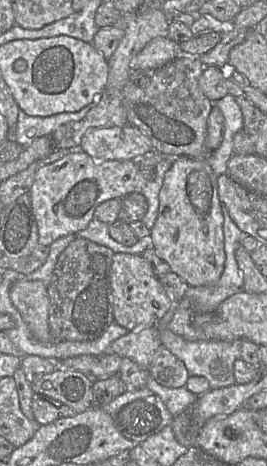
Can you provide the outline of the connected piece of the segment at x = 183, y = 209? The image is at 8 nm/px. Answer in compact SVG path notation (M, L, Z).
M179 156L165 173L158 215L150 230L151 247L190 287L215 284L224 270L225 251L217 177L206 159Z

